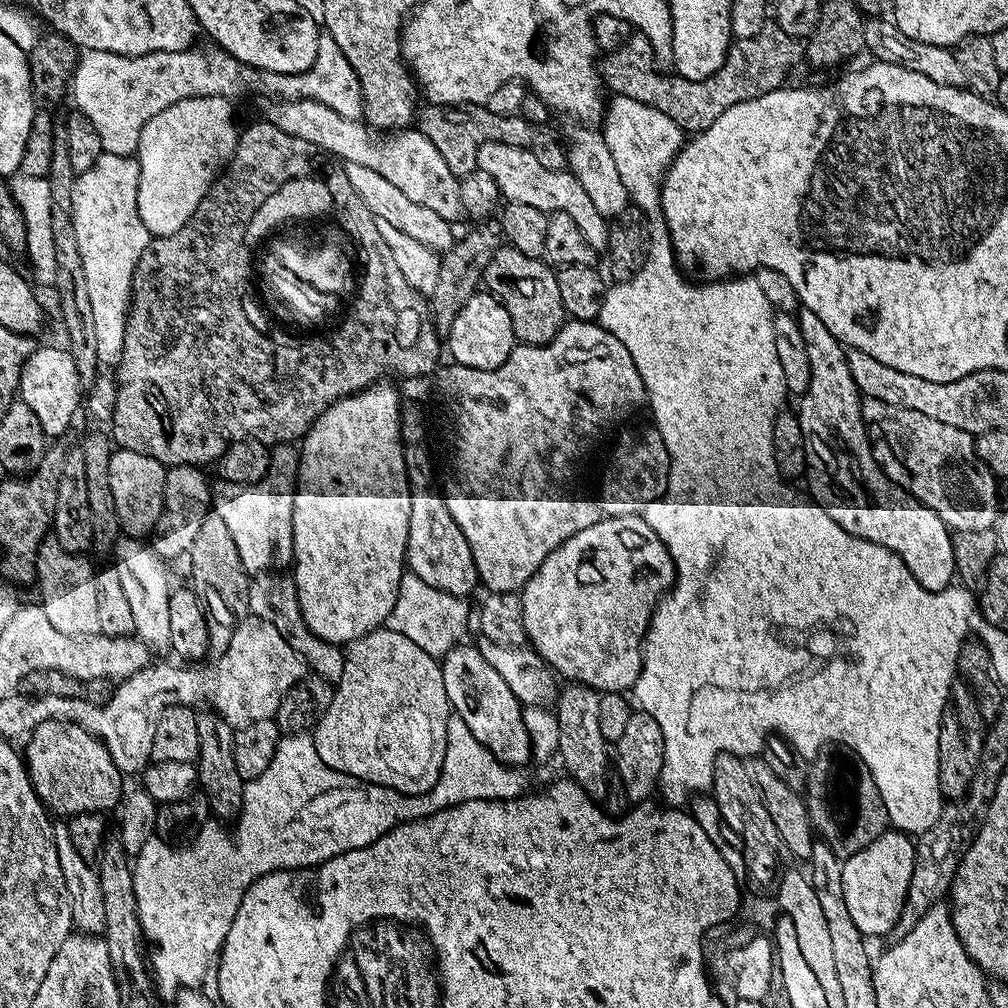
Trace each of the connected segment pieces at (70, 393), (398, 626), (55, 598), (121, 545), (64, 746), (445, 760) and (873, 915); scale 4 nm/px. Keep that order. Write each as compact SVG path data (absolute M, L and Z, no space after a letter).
M40 346L30 354L22 370L19 399L24 400L26 406L34 410L34 414L38 414L38 422L42 422L45 437L60 438L60 435L68 428L68 415L71 414L72 408L78 407L79 409L82 404L82 387L78 370L75 369L74 358L67 347L44 348Z
M406 572L399 584L398 598L387 616L385 627L395 633L404 634L431 656L442 658L465 639L464 634L470 620L468 603L463 597L446 594L416 575Z
M54 536L44 538L36 551L36 586L40 588L40 605L46 618L62 634L71 636L95 636L100 632L98 626L98 598L95 567L81 553L68 552Z
M120 538L114 547L114 566L118 570L118 578L122 581L126 599L130 605L134 621L134 634L149 649L166 648L170 640L170 594L172 588L168 584L170 568L165 557L159 556L143 539Z
M47 720L39 724L37 728L31 732L27 737L28 740L28 752L26 751L26 763L28 766L28 777L32 780L34 790L40 795L40 800L43 801L45 807L50 809L53 813L56 812L57 817L67 818L69 816L77 816L79 812L103 812L107 813L108 808L115 806L119 800L122 800L122 792L120 796L120 780L122 781L122 774L114 766L114 758L110 758L110 754L106 750L106 746L96 736L91 736L82 726L72 724L68 720Z
M449 715L444 741L444 753L440 759L436 779L421 793L406 794L395 790L395 785L382 782L366 782L339 772L318 758L315 739L308 734L288 734L278 742L274 762L266 766L258 778L244 786L244 804L234 821L232 836L225 825L209 822L201 826L185 848L175 848L175 843L164 838L149 838L142 850L135 853L132 877L134 894L138 898L140 925L146 933L149 945L156 944L154 956L154 980L161 997L172 998L185 988L200 988L204 975L209 975L214 961L220 955L226 934L238 914L238 906L246 890L260 876L280 872L283 868L314 868L330 858L346 854L355 848L374 843L399 824L420 820L439 808L449 808L464 800L515 800L525 791L523 771L502 764L470 734L470 726L461 716Z
M895 830L884 832L873 844L866 846L866 850L843 861L842 886L846 894L846 906L850 906L850 918L854 918L854 926L858 926L865 937L887 937L891 933L904 905L915 861L913 837Z

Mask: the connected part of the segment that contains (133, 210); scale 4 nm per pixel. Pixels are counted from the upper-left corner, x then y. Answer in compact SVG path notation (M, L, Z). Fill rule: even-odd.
M103 152L90 170L77 175L73 188L74 231L94 313L98 360L104 366L119 361L132 302L132 275L150 239L142 218L138 218L139 173L140 164L132 156Z

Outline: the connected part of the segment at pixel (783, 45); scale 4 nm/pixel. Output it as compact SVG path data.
M769 23L754 38L733 39L726 54L726 62L710 78L687 80L679 74L665 74L656 66L654 50L650 40L640 31L632 36L618 50L607 53L599 61L600 79L609 93L646 102L654 110L662 110L666 118L674 118L685 133L695 134L714 126L730 106L738 102L750 102L776 88L785 87L788 75L796 68L799 60L806 56L806 48L797 37L786 34L776 23Z

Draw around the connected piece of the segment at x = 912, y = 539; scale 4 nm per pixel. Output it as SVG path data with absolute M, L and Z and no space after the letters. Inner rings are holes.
M801 307L798 312L802 338L806 342L806 354L810 354L810 386L803 396L799 397L798 415L802 434L804 435L804 449L808 466L806 481L811 499L817 504L823 504L824 509L850 534L862 538L866 542L874 542L878 546L886 546L894 554L898 554L906 562L910 574L926 590L940 592L949 587L957 579L956 563L954 562L954 546L952 545L953 533L947 524L938 518L930 506L926 506L918 498L914 498L907 487L901 486L885 469L878 466L872 453L872 443L868 437L868 428L862 418L860 405L862 393L860 387L854 382L854 374L850 374L848 365L848 352L845 345L826 330L826 322L818 318L806 307Z

